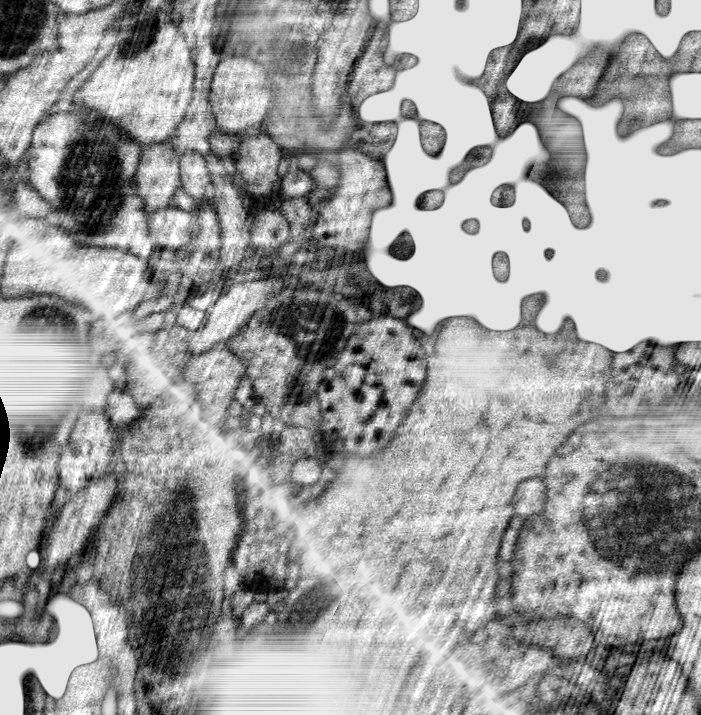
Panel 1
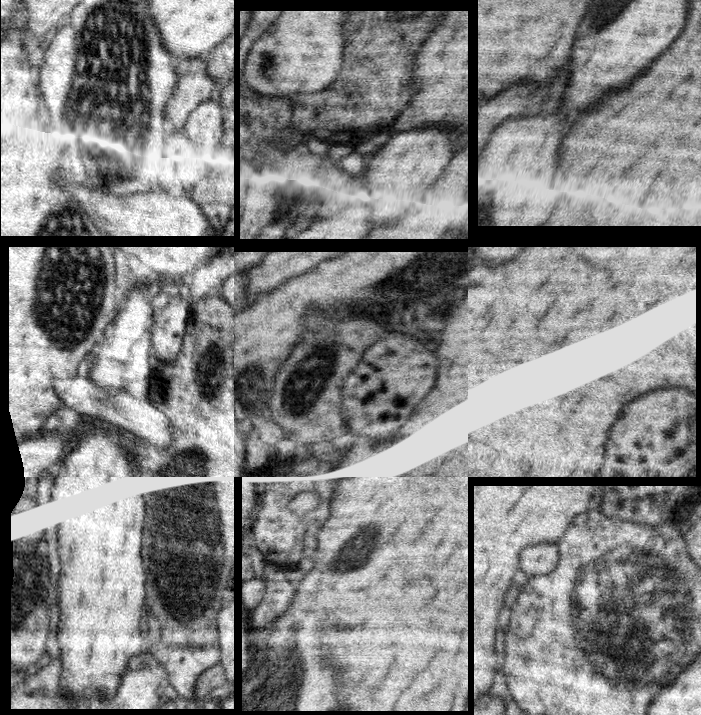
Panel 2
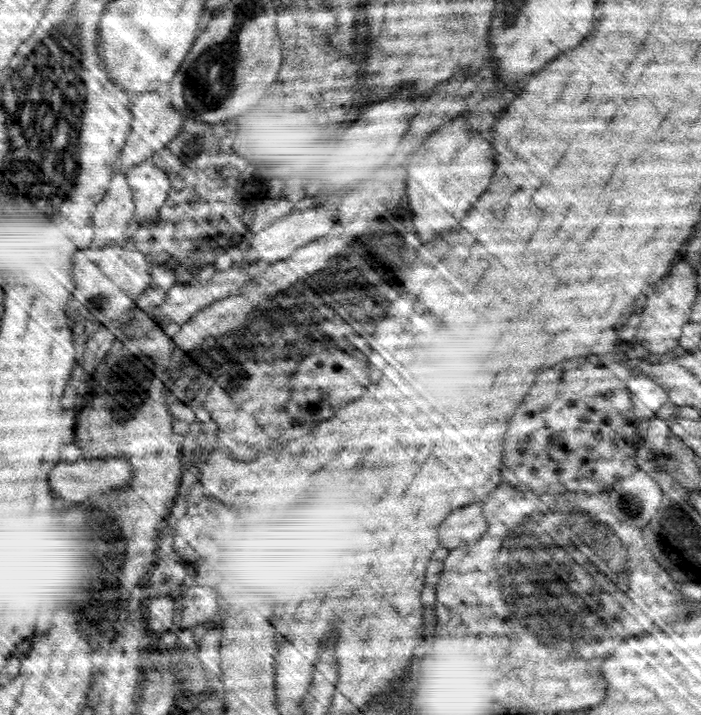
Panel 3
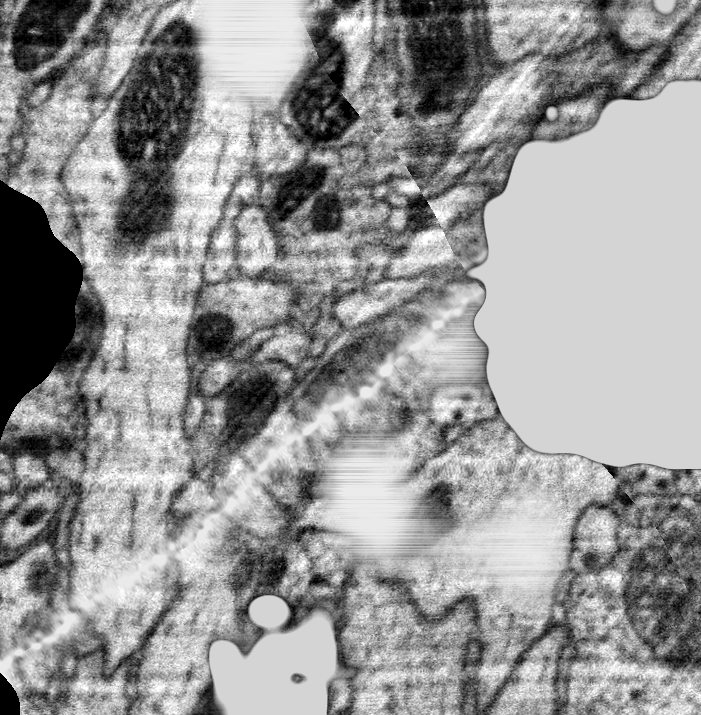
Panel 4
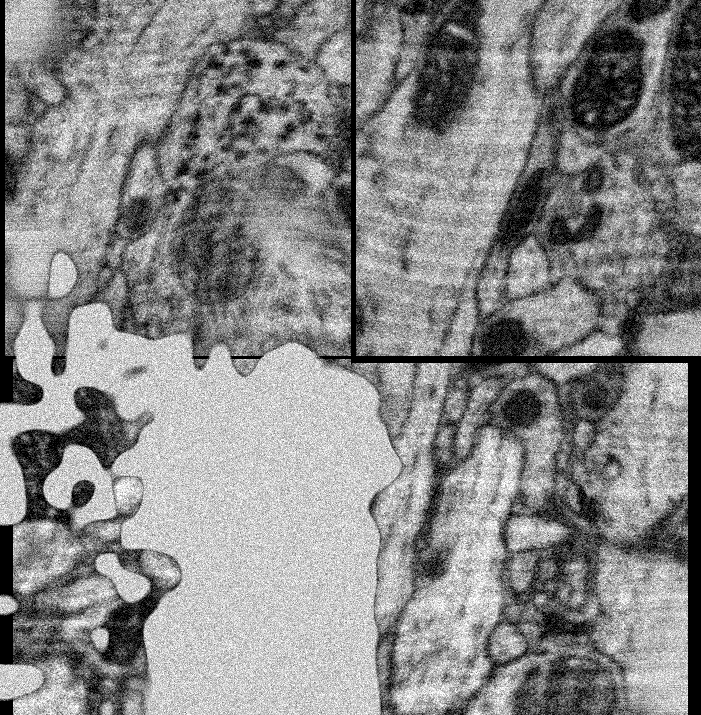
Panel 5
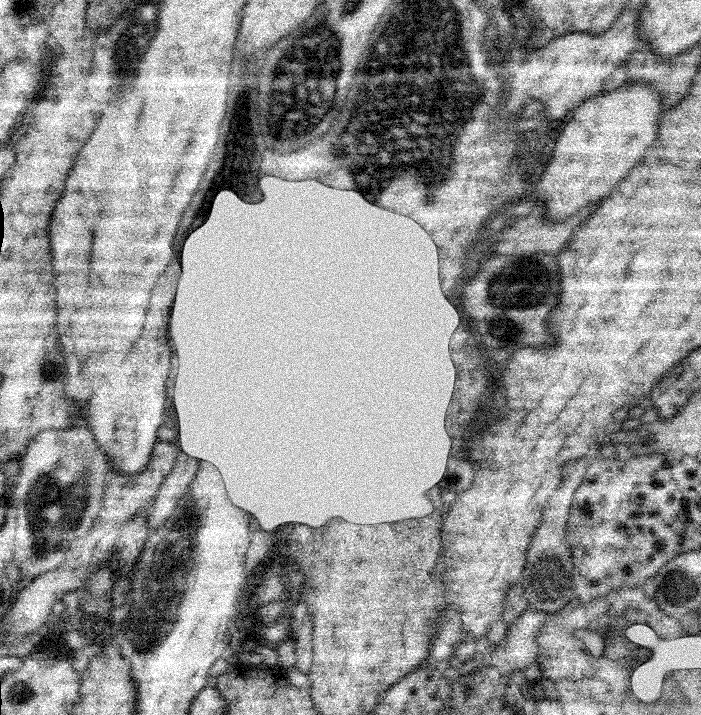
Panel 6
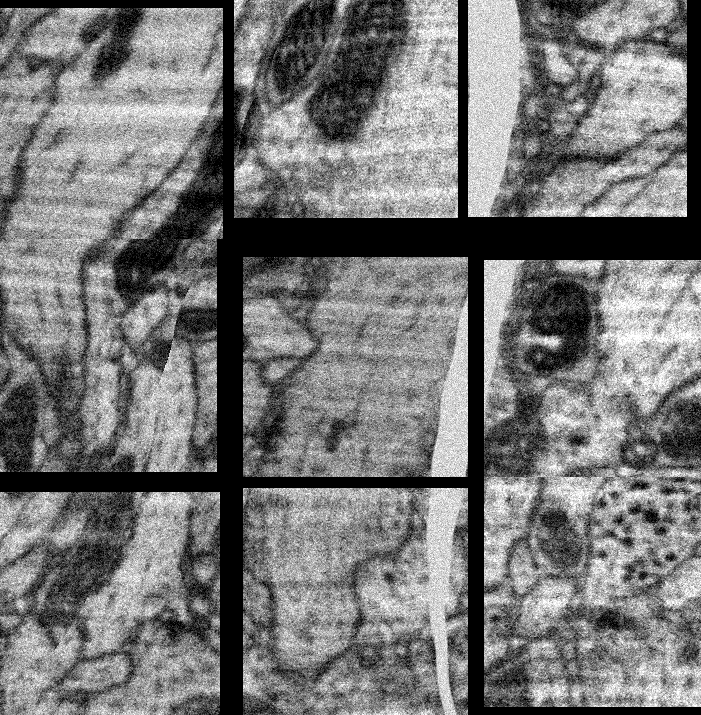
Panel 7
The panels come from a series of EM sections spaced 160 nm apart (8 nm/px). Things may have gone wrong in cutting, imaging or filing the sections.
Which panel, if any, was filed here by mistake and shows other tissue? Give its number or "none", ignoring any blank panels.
none

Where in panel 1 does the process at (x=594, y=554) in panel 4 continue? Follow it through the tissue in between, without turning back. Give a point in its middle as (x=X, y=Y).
(x=531, y=499)

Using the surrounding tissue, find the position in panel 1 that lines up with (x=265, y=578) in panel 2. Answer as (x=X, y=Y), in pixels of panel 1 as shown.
(x=260, y=603)

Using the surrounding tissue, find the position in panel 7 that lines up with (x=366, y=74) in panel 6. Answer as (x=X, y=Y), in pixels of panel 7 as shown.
(x=346, y=33)

